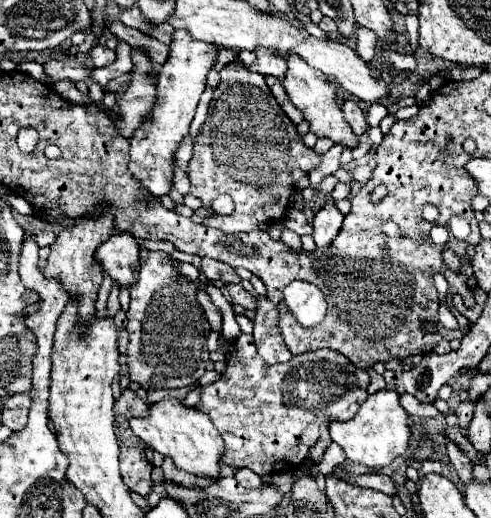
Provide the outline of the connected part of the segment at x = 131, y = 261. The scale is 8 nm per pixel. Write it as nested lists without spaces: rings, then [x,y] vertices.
[[[128,233],[112,235],[96,249],[94,259],[118,287],[132,287],[138,275],[138,251],[136,239],[128,237]]]

